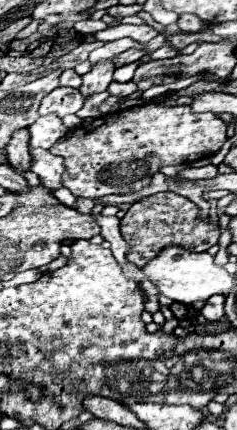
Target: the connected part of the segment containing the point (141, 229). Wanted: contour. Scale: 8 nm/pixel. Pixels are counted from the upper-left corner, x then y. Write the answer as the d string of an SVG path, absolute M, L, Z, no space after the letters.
M161 192L135 202L121 220L121 234L133 246L133 250L127 256L129 262L143 268L167 246L181 246L189 252L207 252L211 246L217 244L221 232L219 226L213 226L207 220L201 222L197 220L197 216L199 208L191 200L175 192Z

